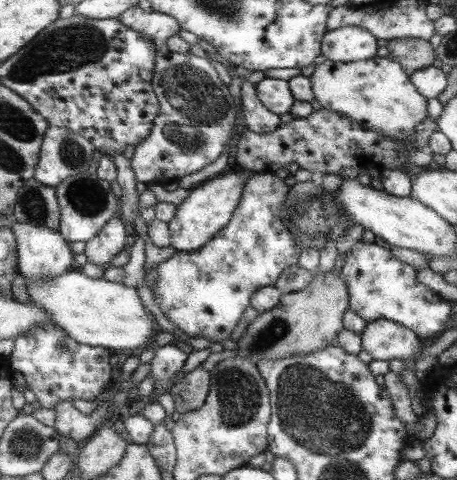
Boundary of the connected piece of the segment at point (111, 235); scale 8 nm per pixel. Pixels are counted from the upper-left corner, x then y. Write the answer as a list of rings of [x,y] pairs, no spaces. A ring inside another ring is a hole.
[[[121,216],[112,218],[95,238],[86,242],[85,254],[89,263],[102,267],[103,264],[109,264],[119,252],[123,251],[127,242],[125,223],[121,220]]]

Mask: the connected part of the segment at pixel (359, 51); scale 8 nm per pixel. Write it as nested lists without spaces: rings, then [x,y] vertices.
[[[340,26],[321,39],[321,54],[335,62],[360,61],[375,56],[376,37],[358,26]]]

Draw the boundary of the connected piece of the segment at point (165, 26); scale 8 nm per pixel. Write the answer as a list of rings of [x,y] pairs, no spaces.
[[[133,5],[118,19],[147,38],[157,50],[157,66],[152,73],[157,98],[161,98],[161,114],[153,118],[152,130],[143,142],[135,146],[129,160],[135,181],[163,185],[177,182],[185,174],[197,172],[214,162],[223,152],[223,144],[231,132],[235,136],[240,133],[240,128],[233,126],[235,108],[231,96],[211,68],[210,60],[191,56],[191,53],[173,52],[165,46],[165,39],[177,35],[180,29],[174,18],[160,12],[145,12],[138,5]]]

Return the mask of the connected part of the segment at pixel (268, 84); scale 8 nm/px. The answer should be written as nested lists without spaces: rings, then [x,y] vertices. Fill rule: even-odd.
[[[264,76],[254,86],[259,102],[269,113],[277,116],[287,113],[295,100],[289,90],[288,81]]]

